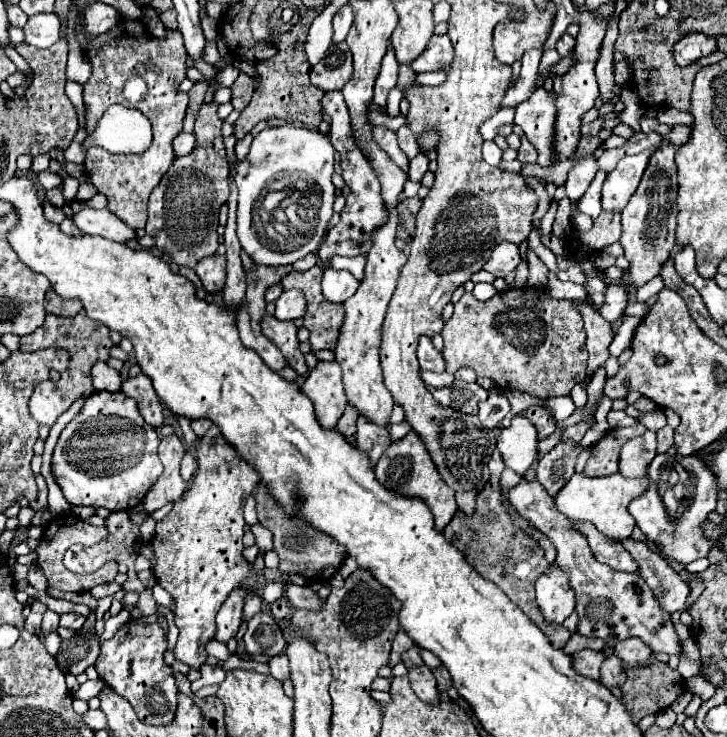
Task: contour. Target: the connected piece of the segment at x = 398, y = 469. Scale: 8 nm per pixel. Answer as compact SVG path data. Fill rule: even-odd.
M411 430L403 440L391 444L385 454L379 458L377 468L375 468L375 476L377 480L391 492L397 492L399 496L417 496L421 498L429 510L433 512L435 518L435 526L437 532L443 532L443 528L451 522L451 518L457 514L457 504L455 504L455 496L449 490L449 486L445 486L445 482L441 480L435 464L431 462L421 438Z

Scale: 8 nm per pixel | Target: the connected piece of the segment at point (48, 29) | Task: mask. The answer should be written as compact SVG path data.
M37 14L27 20L23 26L25 40L27 44L35 48L49 48L53 46L61 36L59 36L59 18L57 14Z

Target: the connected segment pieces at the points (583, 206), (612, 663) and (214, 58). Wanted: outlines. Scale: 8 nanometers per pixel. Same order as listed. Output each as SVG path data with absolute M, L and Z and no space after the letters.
M599 170L586 190L584 197L577 203L577 209L580 212L588 213L591 218L597 218L602 211L600 198L607 174L604 170Z
M615 656L605 658L605 662L601 666L601 684L611 688L611 686L623 686L625 680L627 680L627 676L625 676L623 662Z
M207 41L203 52L203 58L211 65L217 64L222 57L219 54L215 41Z

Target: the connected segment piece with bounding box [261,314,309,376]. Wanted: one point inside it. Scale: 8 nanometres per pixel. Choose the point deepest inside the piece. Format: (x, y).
(283, 334)

